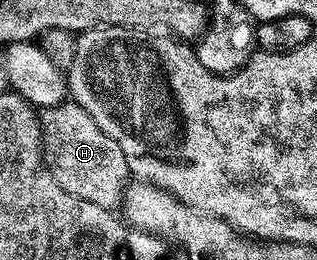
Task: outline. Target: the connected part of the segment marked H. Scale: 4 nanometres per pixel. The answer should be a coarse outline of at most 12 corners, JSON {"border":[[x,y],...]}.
{"border":[[71,100],[38,119],[66,192],[119,207],[129,155]]}

